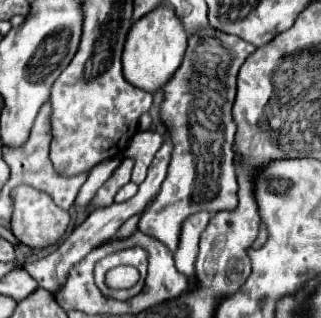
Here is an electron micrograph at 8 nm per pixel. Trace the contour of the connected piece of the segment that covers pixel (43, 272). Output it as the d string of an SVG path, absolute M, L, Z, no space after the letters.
M165 138L161 150L155 154L155 160L153 160L151 166L149 166L147 178L143 180L143 184L139 186L139 192L137 192L131 200L121 202L121 204L115 202L115 204L111 204L111 206L107 206L107 208L97 208L97 210L93 210L93 212L89 214L89 218L87 218L83 224L79 224L79 226L71 232L71 236L69 236L55 252L51 252L49 256L45 256L45 258L41 258L41 260L29 262L29 264L25 266L27 272L33 274L33 278L39 282L41 288L49 290L51 294L57 294L57 290L65 284L65 278L67 278L69 270L71 270L77 262L81 262L93 248L97 248L99 244L103 244L105 240L109 240L111 236L115 236L117 230L121 228L121 224L123 224L127 218L131 218L133 214L145 210L145 206L151 202L151 198L157 196L157 192L159 192L159 188L161 188L161 182L163 182L165 176L167 176L171 152L173 152L173 144L169 142L169 138Z

